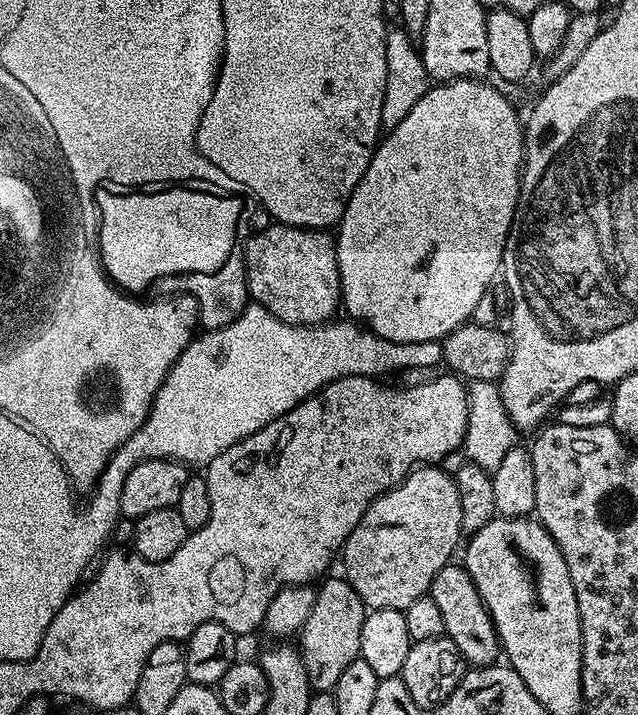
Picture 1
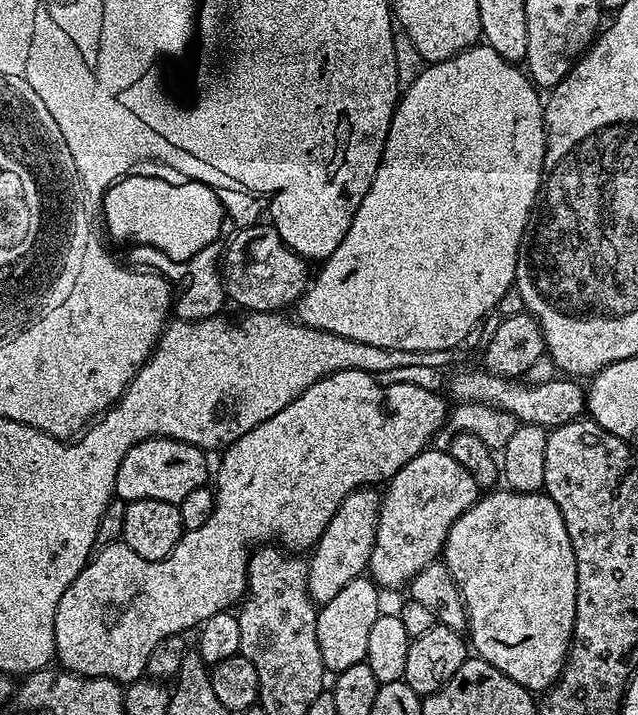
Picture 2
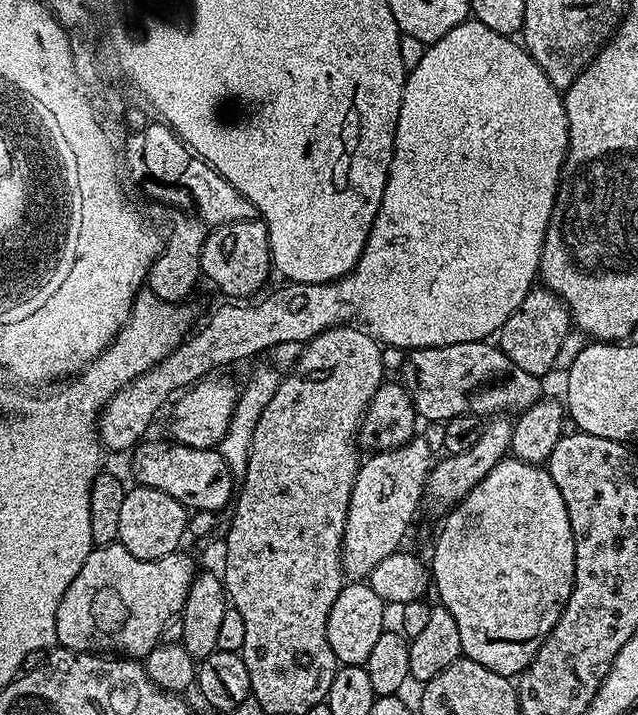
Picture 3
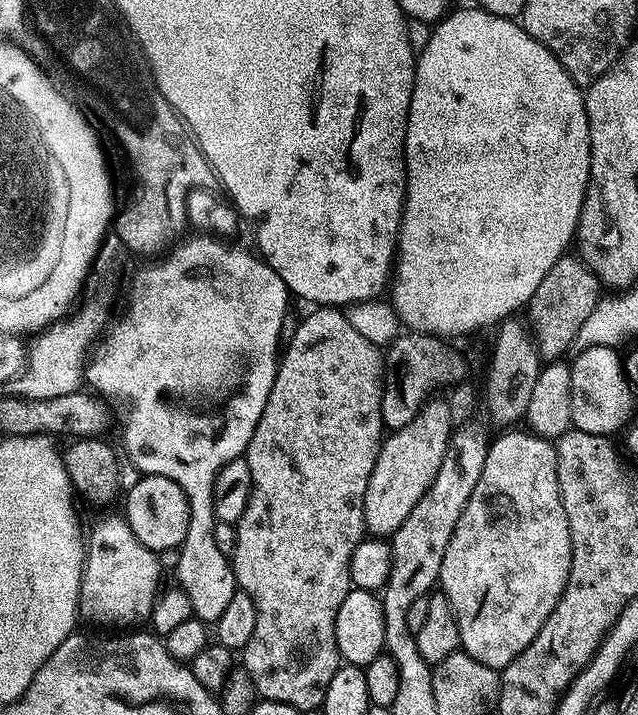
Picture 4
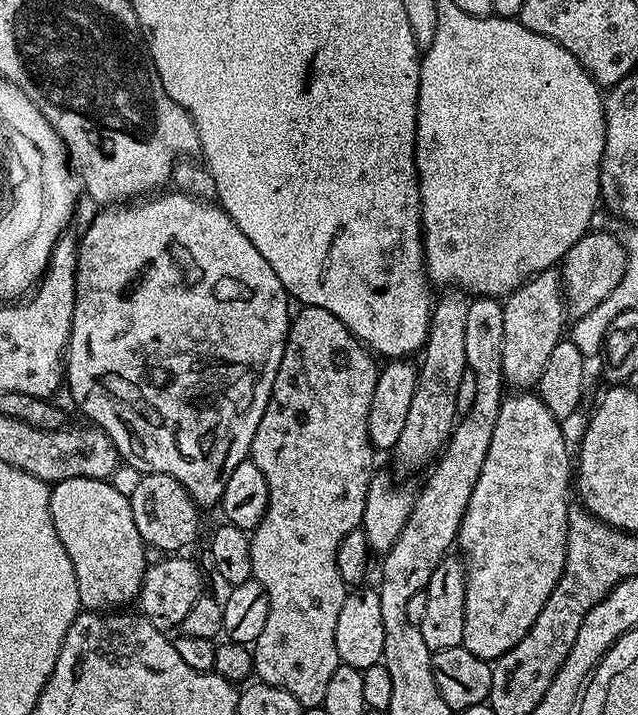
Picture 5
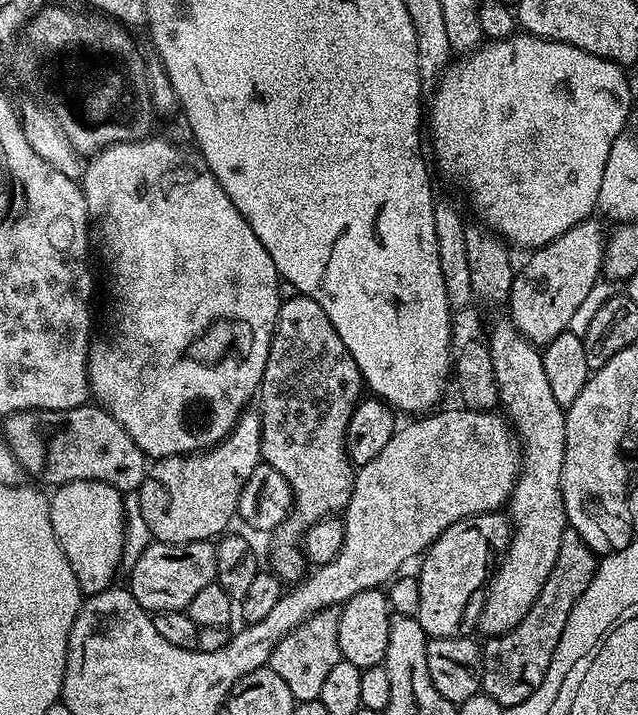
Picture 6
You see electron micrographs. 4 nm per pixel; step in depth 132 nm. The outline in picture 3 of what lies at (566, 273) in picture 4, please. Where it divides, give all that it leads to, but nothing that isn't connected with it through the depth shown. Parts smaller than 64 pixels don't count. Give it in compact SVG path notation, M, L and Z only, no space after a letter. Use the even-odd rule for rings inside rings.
M536 286L526 294L520 309L514 314L510 314L510 318L506 318L506 322L500 327L498 347L504 351L506 358L510 358L510 362L514 362L514 366L518 366L527 376L544 378L547 377L547 372L555 366L556 359L559 358L560 351L564 348L564 339L568 336L568 328L570 329L570 317L563 300L554 295L550 289Z

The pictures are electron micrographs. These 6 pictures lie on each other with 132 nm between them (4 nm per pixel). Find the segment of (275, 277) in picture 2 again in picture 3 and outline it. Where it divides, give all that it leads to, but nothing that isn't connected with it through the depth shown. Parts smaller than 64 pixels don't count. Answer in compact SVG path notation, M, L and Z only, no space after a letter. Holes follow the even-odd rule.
M263 219L233 220L230 224L218 225L205 238L200 252L200 270L205 281L209 280L224 298L252 298L256 291L268 280L268 272L273 271L272 251L268 241L268 225Z

